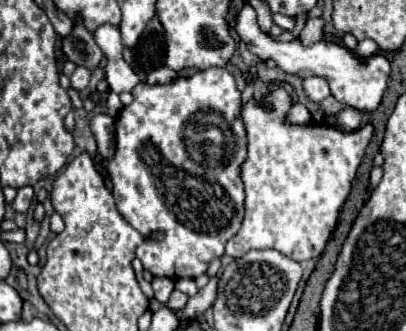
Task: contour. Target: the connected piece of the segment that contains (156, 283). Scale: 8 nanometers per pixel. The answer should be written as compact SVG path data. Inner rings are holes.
M153 278L151 284L153 284L153 290L155 290L155 298L165 304L169 300L171 292L173 292L173 280L169 280L169 278Z

